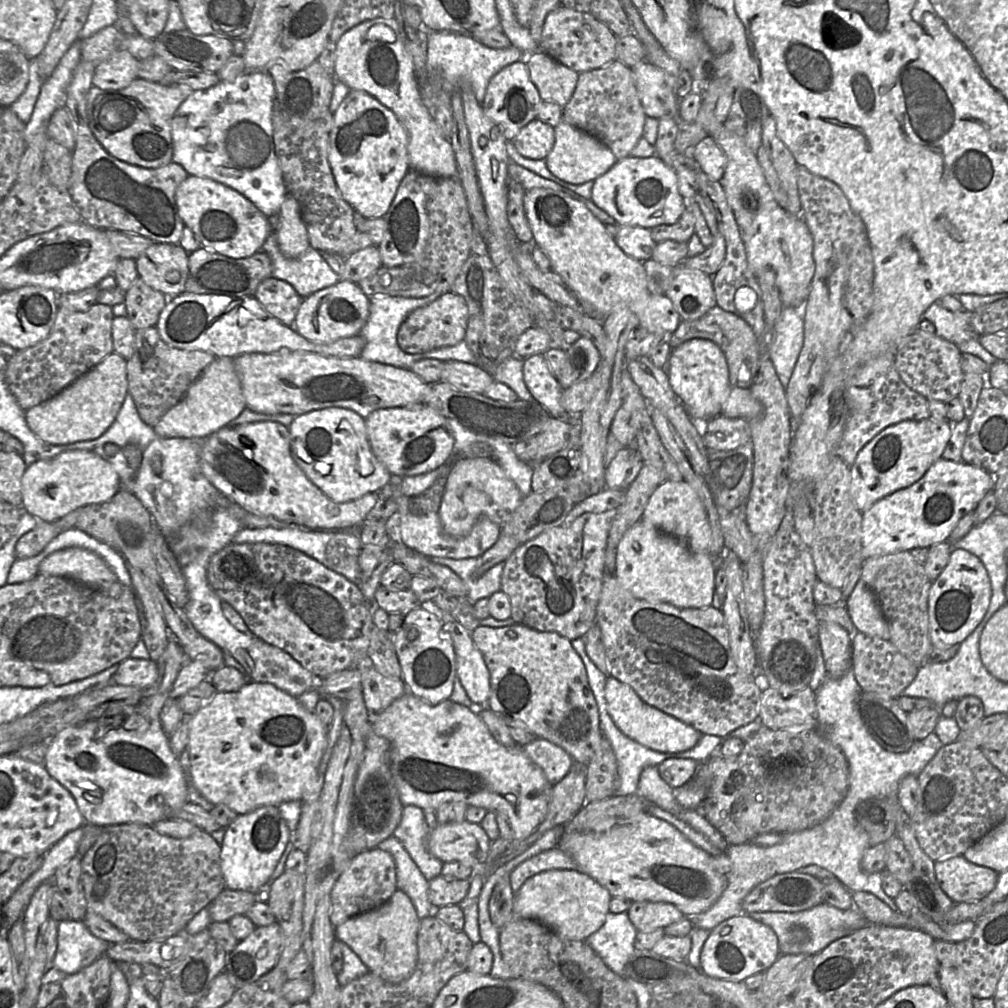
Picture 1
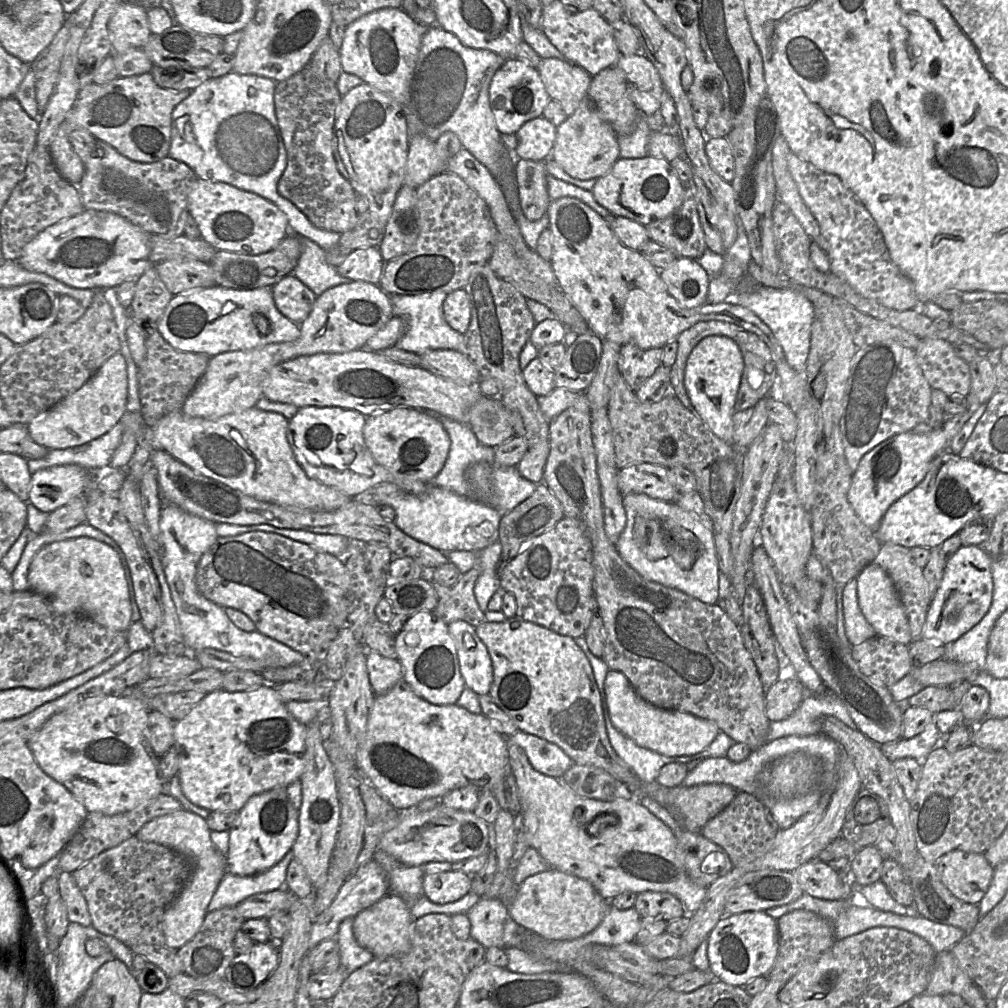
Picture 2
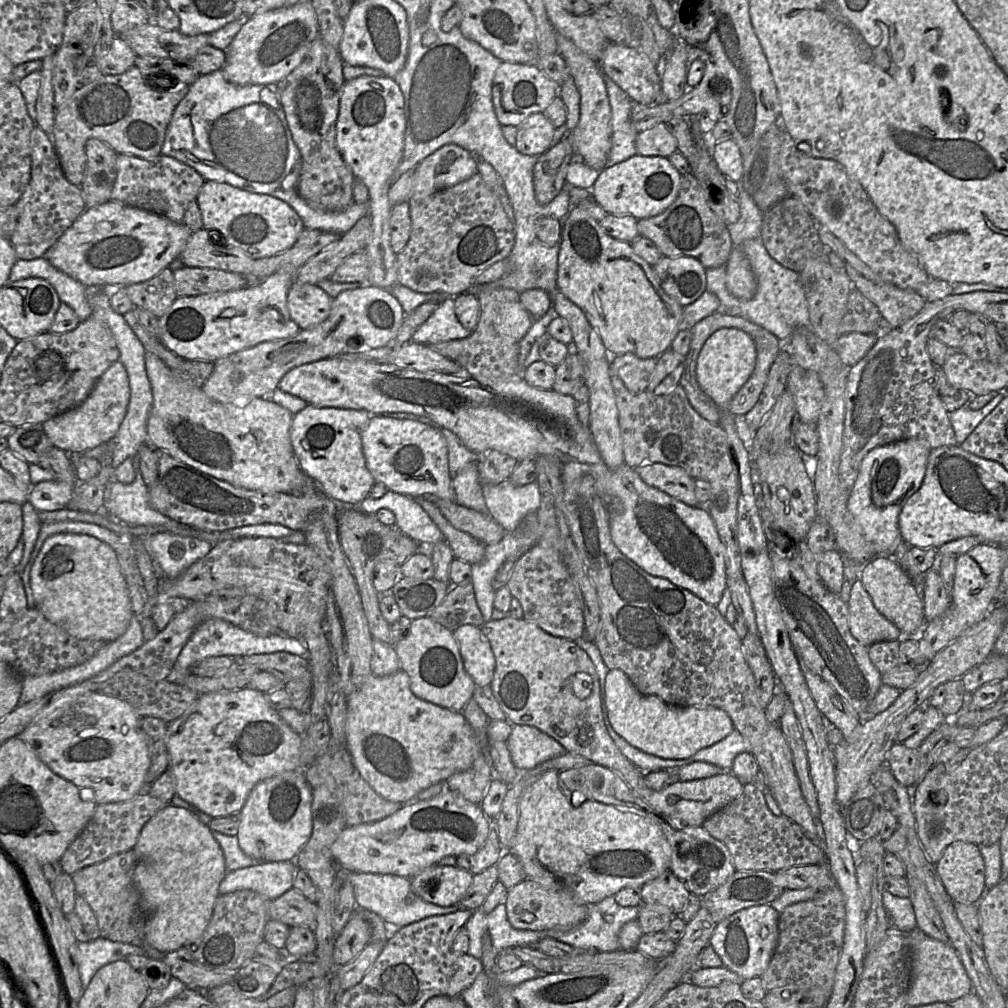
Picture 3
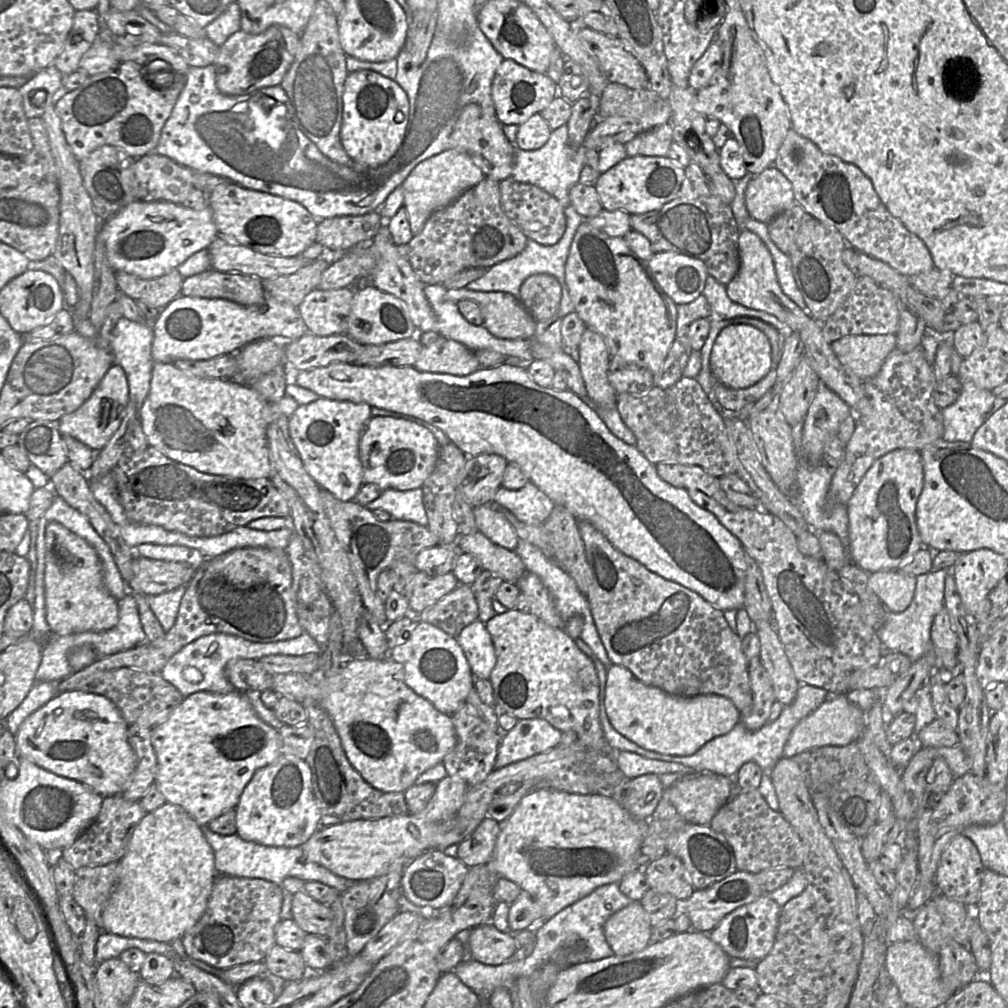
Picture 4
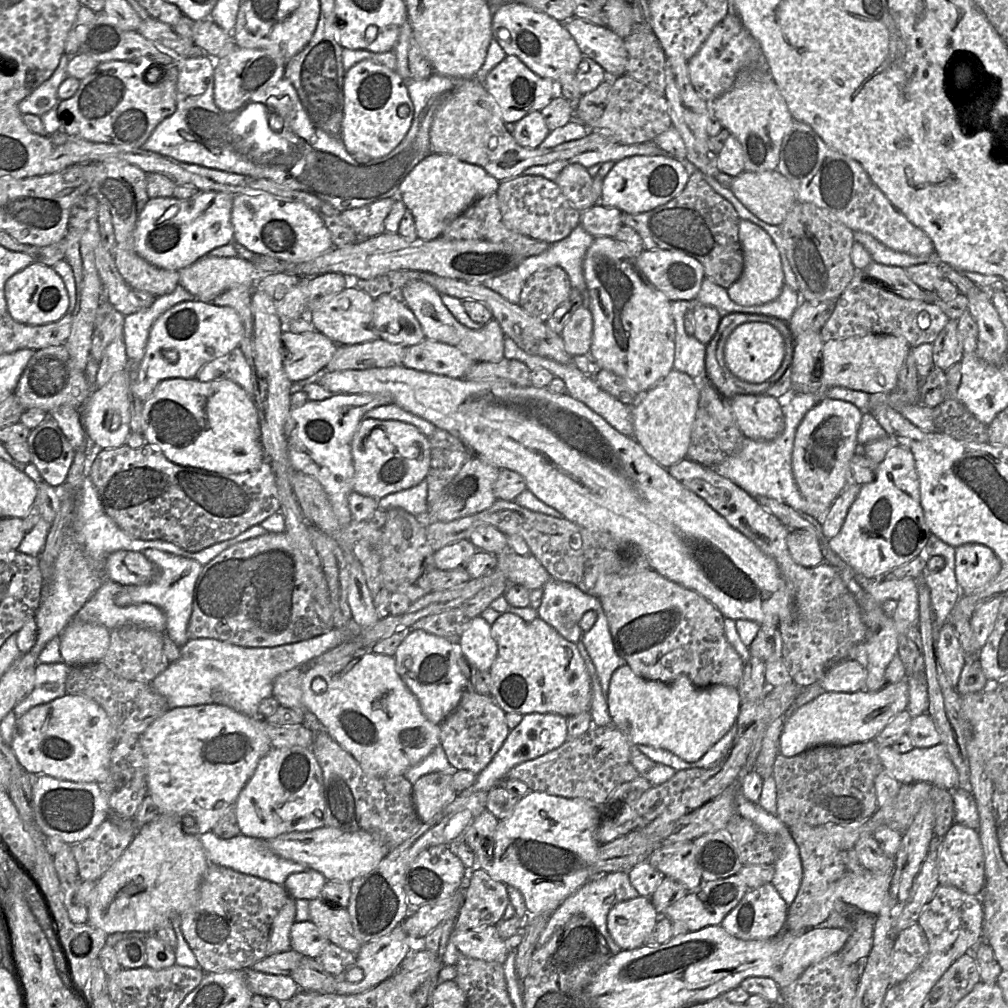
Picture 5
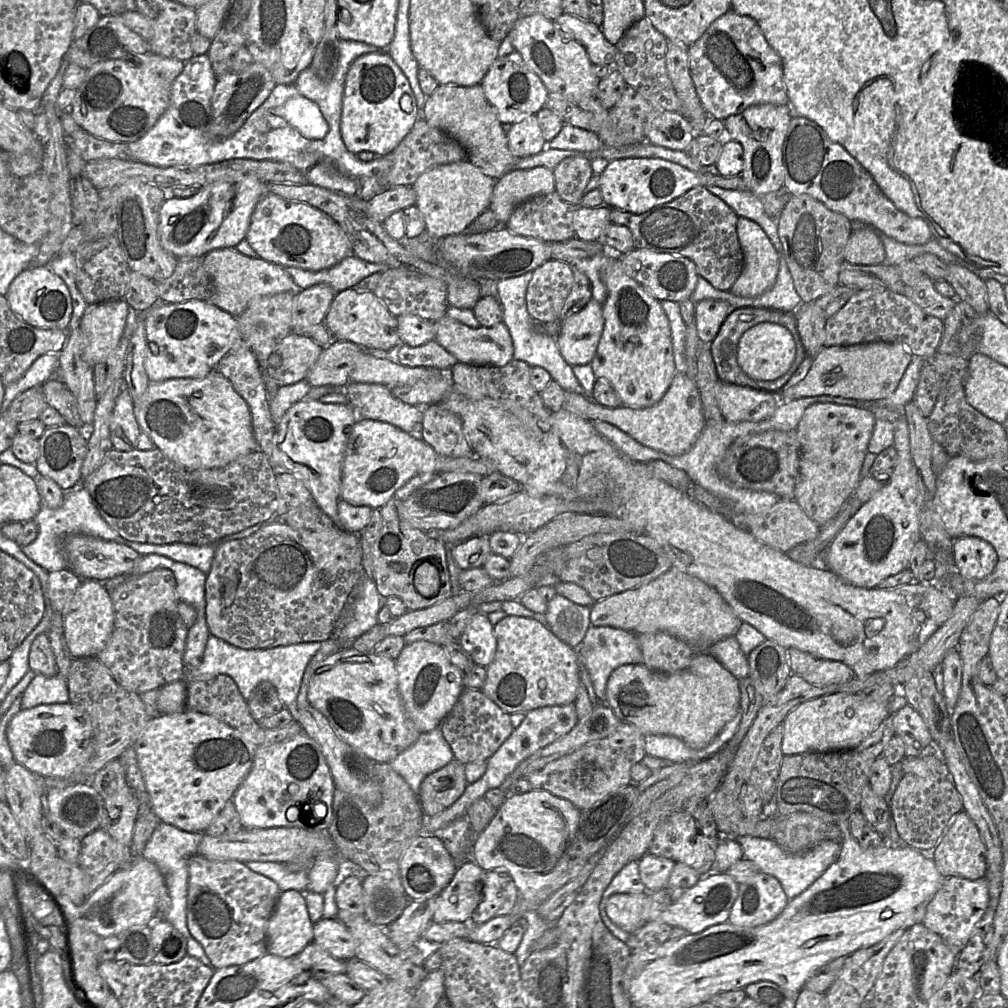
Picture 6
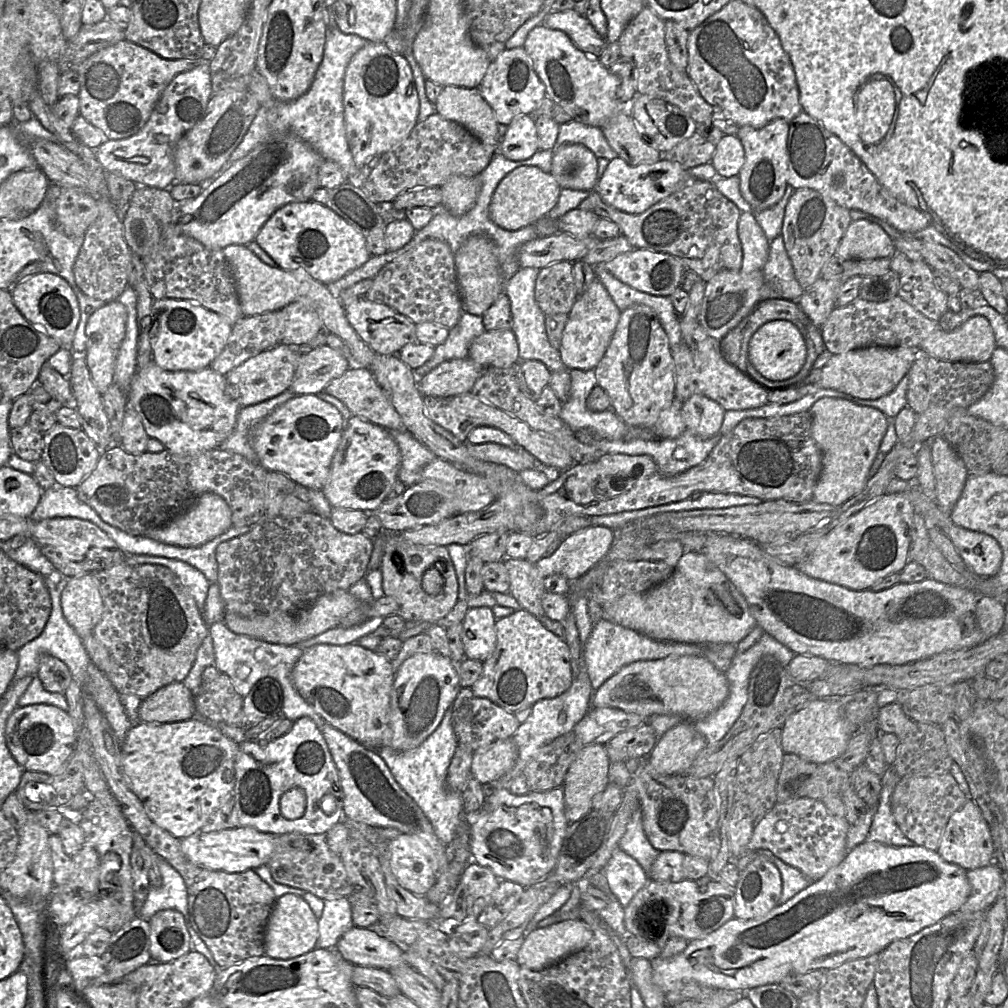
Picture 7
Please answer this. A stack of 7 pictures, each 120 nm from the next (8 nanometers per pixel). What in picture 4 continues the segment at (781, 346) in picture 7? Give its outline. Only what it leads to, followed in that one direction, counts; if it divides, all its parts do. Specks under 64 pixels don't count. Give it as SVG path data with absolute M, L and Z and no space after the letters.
M733 324L723 328L716 337L710 354L712 374L726 387L750 387L767 375L771 368L771 345L766 335L746 324Z

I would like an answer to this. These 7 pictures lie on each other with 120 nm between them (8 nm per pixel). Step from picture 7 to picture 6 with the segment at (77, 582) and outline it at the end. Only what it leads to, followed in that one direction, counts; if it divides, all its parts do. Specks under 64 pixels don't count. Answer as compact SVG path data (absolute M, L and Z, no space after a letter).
M82 580L68 604L64 617L64 639L73 659L96 657L107 645L114 629L114 611L109 592L103 582Z

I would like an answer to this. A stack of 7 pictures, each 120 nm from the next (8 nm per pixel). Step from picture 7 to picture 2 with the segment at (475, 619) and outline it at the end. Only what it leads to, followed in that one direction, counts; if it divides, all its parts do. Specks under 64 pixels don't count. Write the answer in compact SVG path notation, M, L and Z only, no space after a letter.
M463 620L447 626L455 640L459 669L466 687L477 695L489 694L493 682L492 661L487 647L476 634L476 628Z

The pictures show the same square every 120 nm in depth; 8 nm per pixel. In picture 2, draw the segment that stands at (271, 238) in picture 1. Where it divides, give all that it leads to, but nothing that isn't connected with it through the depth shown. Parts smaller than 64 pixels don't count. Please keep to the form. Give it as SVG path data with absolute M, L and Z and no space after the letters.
M301 238L302 250L292 275L307 286L316 296L326 290L353 280L341 276L326 261L325 251L310 239Z

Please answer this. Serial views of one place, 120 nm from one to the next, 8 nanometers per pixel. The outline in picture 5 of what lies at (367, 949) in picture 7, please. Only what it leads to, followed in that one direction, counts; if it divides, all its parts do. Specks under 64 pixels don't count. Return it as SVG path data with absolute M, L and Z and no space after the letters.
M311 921L295 922L290 931L291 950L316 959L330 943Z

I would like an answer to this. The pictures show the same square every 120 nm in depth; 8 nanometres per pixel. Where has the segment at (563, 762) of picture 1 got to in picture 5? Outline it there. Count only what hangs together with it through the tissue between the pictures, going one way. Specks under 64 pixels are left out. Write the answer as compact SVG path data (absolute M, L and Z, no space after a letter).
M529 713L523 715L521 722L509 731L502 747L495 754L491 762L476 776L472 789L489 792L506 779L508 772L513 767L558 748L567 739L566 717L555 713Z

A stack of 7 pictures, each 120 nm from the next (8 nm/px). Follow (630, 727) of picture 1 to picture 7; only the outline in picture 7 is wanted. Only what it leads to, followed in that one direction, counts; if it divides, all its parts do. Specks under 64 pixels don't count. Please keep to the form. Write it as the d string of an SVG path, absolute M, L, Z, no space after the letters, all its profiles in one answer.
M674 655L623 666L594 691L591 706L618 708L644 718L654 714L682 715L691 721L717 710L728 694L725 673L710 661L700 656Z

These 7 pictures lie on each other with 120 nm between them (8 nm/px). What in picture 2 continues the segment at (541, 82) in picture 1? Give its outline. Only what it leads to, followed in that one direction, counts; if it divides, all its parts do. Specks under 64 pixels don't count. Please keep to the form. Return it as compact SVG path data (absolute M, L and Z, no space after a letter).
M543 58L537 71L549 97L560 103L566 117L587 98L592 76L567 59Z

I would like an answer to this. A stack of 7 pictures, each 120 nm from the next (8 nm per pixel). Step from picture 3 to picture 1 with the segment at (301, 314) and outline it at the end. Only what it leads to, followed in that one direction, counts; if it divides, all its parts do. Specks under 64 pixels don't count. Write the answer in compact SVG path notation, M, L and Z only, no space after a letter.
M272 277L258 285L254 297L269 314L286 326L293 326L303 301L289 283Z

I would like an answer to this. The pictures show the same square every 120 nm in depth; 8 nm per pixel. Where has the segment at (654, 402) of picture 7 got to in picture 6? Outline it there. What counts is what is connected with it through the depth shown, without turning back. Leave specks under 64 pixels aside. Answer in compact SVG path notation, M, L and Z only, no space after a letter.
M610 253L602 267L602 281L607 290L602 304L604 328L590 362L593 373L611 384L623 405L653 406L662 399L677 372L669 320L660 300L625 273L619 255Z

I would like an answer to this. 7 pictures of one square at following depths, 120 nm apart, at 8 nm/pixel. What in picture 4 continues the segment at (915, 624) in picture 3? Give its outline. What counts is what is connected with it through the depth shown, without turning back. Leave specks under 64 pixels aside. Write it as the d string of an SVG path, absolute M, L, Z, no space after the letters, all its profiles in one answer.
M898 570L869 573L868 584L887 611L904 612L913 600L916 577Z

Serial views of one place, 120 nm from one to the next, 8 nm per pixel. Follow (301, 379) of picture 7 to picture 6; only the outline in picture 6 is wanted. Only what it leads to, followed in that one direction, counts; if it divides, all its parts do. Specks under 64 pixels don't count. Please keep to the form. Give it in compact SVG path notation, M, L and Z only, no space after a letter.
M333 341L319 356L310 370L306 381L312 387L332 385L345 386L349 382L349 374L364 349L347 341Z

